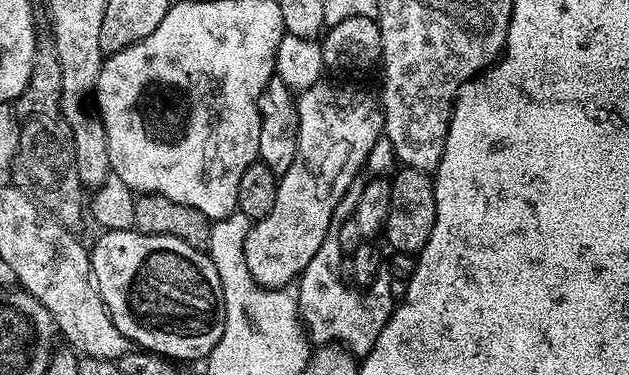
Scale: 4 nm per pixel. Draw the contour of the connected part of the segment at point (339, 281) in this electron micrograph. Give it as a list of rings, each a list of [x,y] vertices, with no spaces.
[[[380,135],[366,158],[364,171],[353,178],[346,194],[338,202],[337,208],[334,209],[329,232],[326,233],[325,240],[321,242],[321,247],[318,248],[313,259],[309,260],[309,264],[297,279],[299,321],[303,323],[308,339],[316,347],[338,344],[350,351],[352,355],[366,356],[373,348],[384,324],[387,323],[389,311],[393,306],[389,286],[387,284],[381,285],[376,294],[369,294],[373,292],[364,293],[362,289],[347,282],[346,286],[338,270],[339,258],[341,259],[343,254],[338,240],[340,224],[354,215],[357,200],[360,198],[361,192],[364,191],[365,184],[371,181],[372,177],[380,177],[383,173],[390,173],[396,162],[395,149],[386,135]]]

